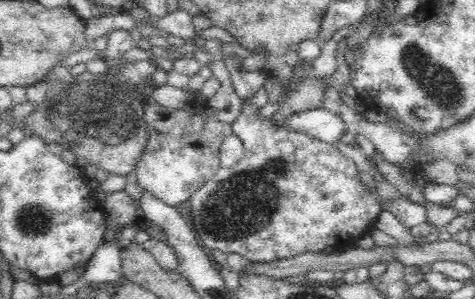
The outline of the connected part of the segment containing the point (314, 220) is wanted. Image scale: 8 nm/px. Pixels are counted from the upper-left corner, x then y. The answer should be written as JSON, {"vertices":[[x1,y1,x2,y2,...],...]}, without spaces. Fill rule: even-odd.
{"vertices":[[242,104,241,113,237,119,231,123,231,133,235,134,244,145,244,156,230,168,220,167,219,171,209,180,205,182,193,195,189,198,191,202,191,218,193,221,196,237,200,240,201,245,206,250,219,249,223,253,237,253,242,257,250,259,253,262,273,262,276,260,296,257,297,255,308,252,323,252,326,247,333,247,336,251,345,250,352,247,363,237,370,229,374,228,374,223,378,220,381,213,382,204,378,201,377,196,360,180,360,171,357,164,347,158,345,154,340,152,333,144,325,143,316,137,311,137,302,131,295,131,285,126,275,126,271,124,271,120,259,118,257,115,257,107,248,104]]}

